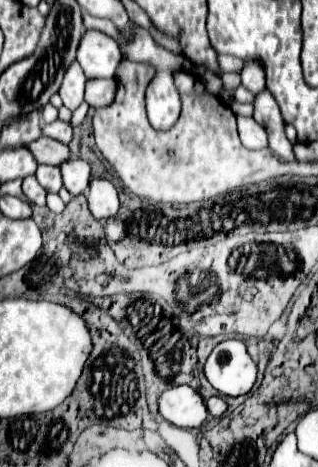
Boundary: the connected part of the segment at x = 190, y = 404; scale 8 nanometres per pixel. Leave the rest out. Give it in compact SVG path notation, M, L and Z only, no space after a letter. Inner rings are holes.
M176 386L160 396L160 414L178 428L202 428L208 414L206 400L190 386Z

